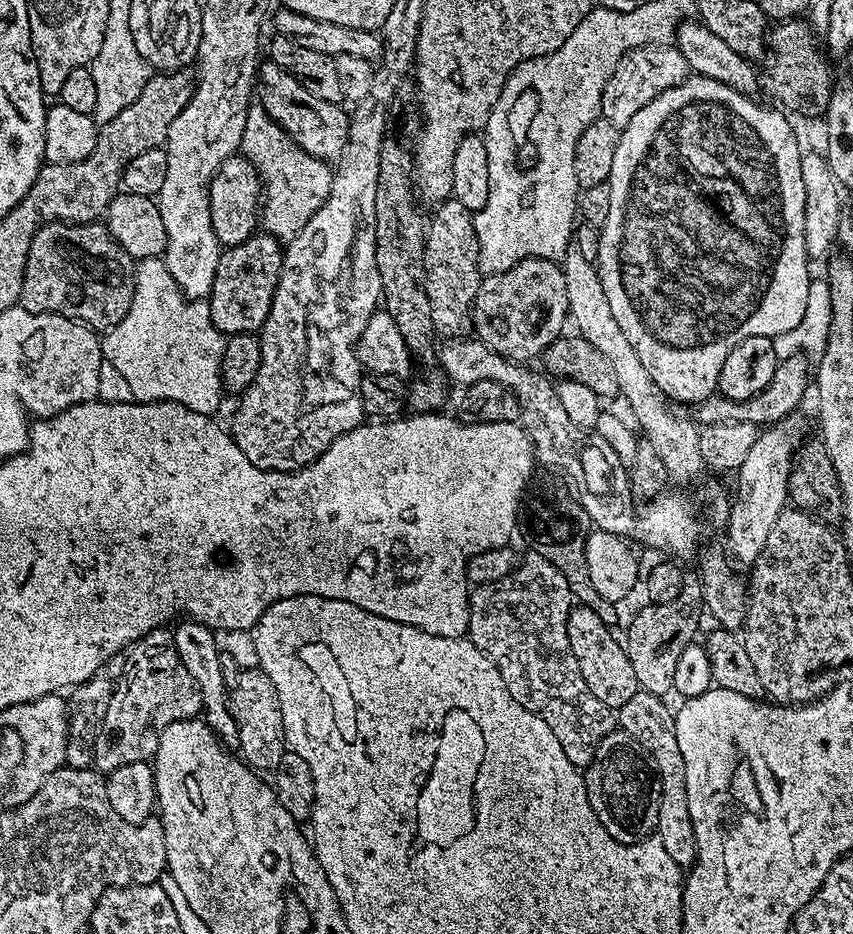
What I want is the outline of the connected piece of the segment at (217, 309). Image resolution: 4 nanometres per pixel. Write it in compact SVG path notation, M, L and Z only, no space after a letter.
M253 234L241 244L225 247L215 261L216 273L206 307L212 325L225 337L259 333L265 327L264 322L269 321L272 296L286 264L279 246L279 241L272 236Z

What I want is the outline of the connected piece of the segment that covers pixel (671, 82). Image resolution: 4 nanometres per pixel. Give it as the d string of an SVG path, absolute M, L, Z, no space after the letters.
M664 44L632 48L620 59L618 66L614 66L606 82L600 103L600 116L612 123L615 128L622 130L631 122L634 114L638 114L638 110L651 106L654 98L684 83L689 76L690 65L679 47Z

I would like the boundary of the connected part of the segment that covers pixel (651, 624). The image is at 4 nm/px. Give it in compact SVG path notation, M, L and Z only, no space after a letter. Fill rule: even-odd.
M688 600L684 612L680 612L680 608L672 608L672 612L656 612L656 604L650 602L635 614L624 637L624 645L641 689L659 696L673 689L672 674L682 649L691 643L695 616L701 606L702 600ZM656 624L672 624L672 628L656 628Z

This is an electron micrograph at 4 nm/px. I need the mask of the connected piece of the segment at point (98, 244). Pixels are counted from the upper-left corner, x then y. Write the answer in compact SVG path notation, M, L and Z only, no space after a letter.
M100 222L41 224L30 242L30 254L24 271L24 285L20 291L19 303L23 307L31 308L33 312L58 312L73 317L97 330L111 325L121 315L122 301L126 296L124 264L120 261L122 249L118 241L102 225Z

